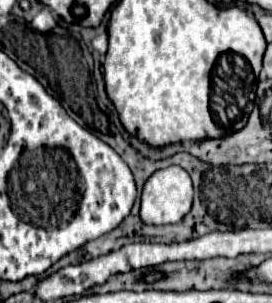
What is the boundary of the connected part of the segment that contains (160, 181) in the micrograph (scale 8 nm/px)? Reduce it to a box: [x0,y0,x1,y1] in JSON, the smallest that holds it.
[140,166,192,224]

